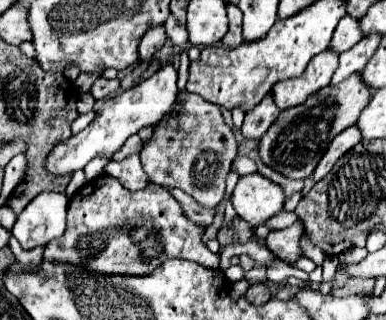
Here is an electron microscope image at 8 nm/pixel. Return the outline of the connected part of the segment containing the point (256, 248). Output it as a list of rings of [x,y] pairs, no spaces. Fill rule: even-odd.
[[[249,241],[249,243],[235,243],[235,245],[229,245],[223,249],[223,253],[219,255],[221,263],[219,267],[225,271],[229,265],[231,265],[231,257],[239,257],[239,255],[249,255],[257,265],[263,265],[263,267],[269,267],[277,261],[275,255],[269,253],[267,247],[261,247],[261,245],[255,245],[255,241]]]

